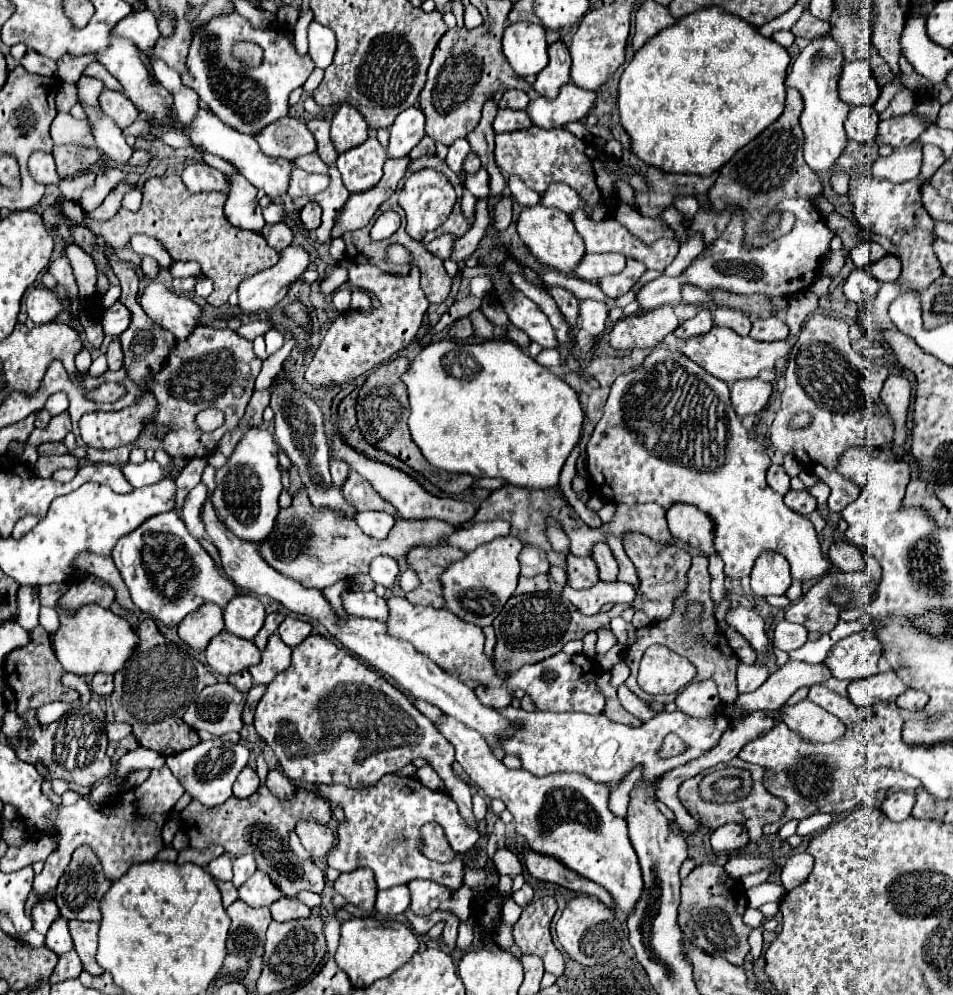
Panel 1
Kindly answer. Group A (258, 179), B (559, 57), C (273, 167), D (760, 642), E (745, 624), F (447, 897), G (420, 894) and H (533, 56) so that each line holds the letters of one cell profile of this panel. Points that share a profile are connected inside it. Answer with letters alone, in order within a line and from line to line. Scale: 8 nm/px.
A C
B
D E
F G
H

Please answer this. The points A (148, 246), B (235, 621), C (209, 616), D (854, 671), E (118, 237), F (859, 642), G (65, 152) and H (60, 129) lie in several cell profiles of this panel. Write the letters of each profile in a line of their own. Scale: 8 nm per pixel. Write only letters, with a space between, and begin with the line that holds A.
A
B
C
D F
E
G
H

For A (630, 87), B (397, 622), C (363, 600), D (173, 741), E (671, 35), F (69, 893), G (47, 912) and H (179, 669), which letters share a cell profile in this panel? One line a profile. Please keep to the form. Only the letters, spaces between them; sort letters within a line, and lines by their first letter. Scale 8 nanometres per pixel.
A E
B
C
D H
F
G

